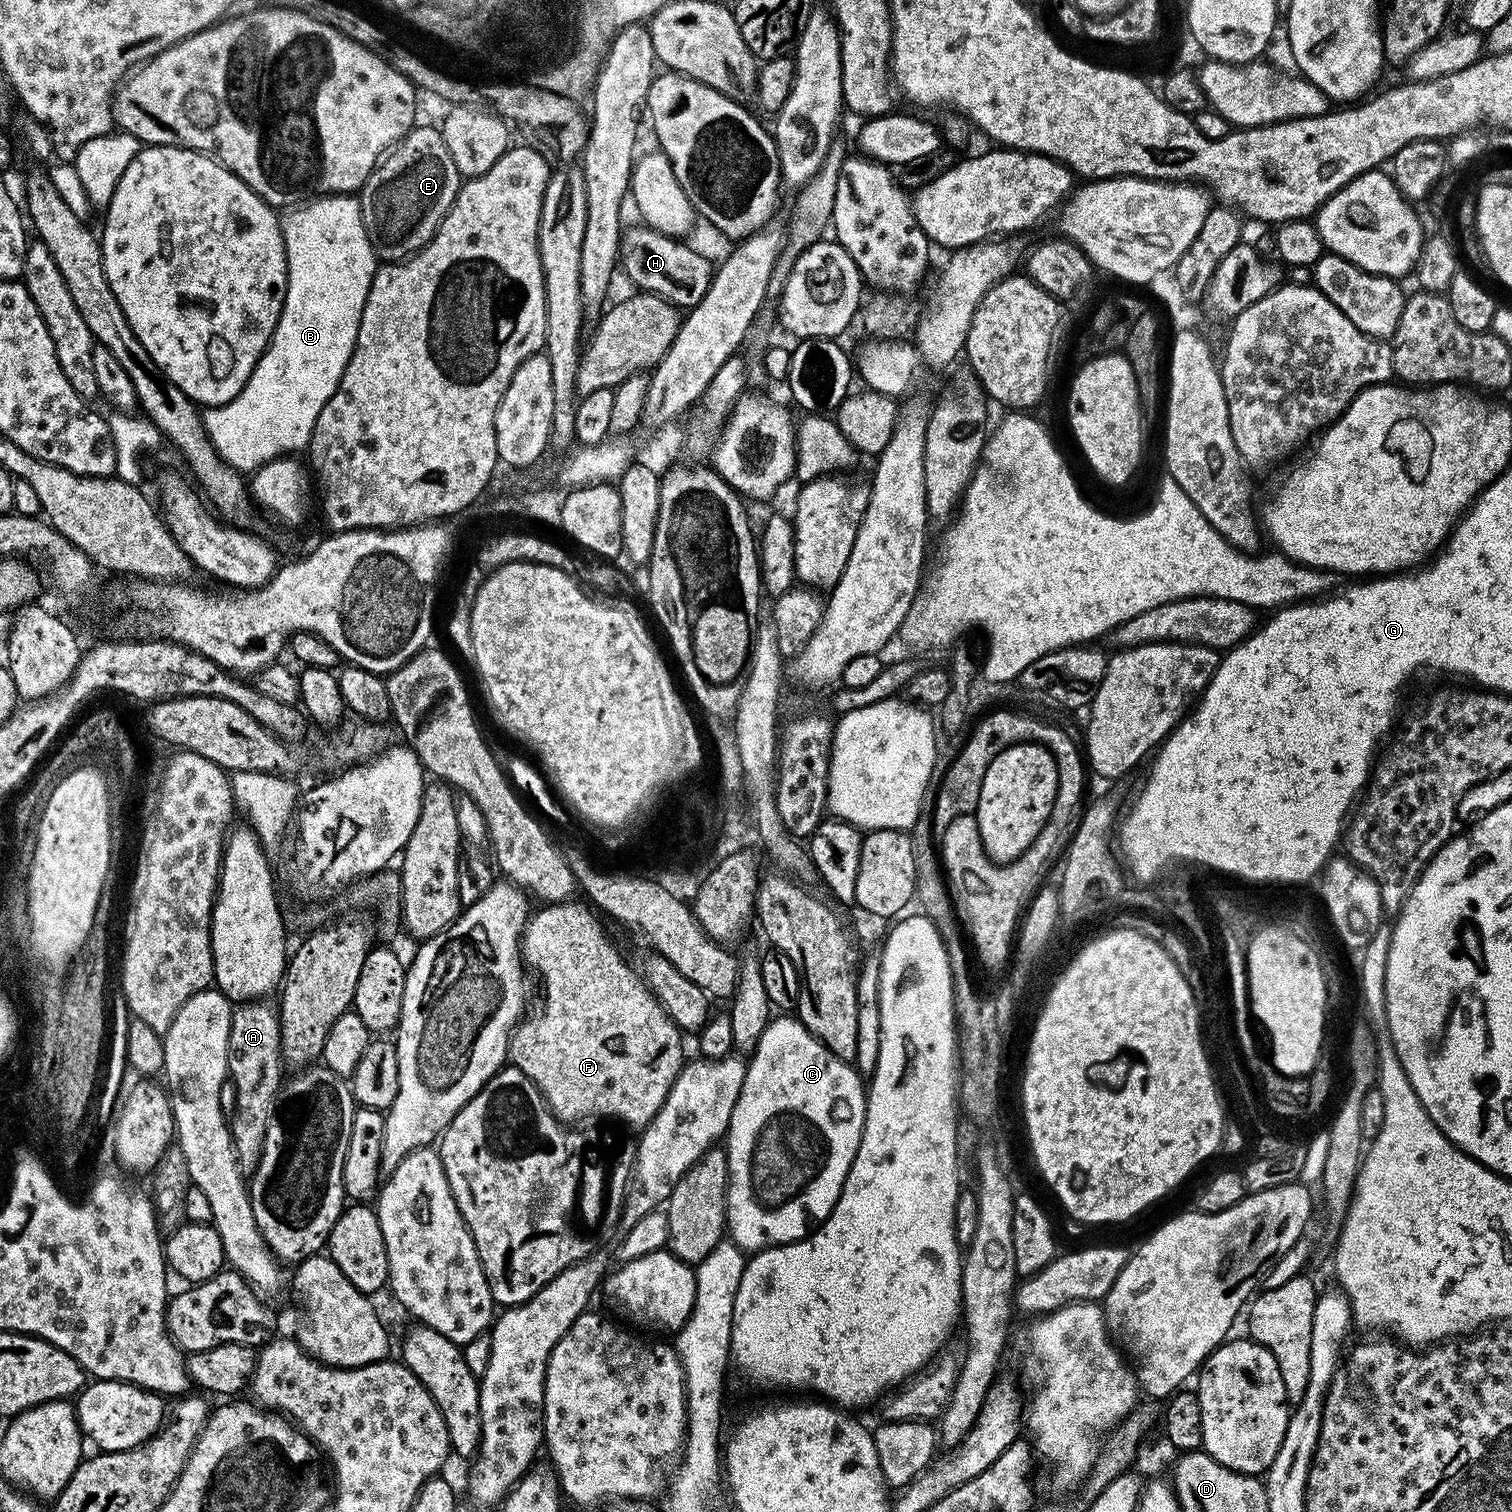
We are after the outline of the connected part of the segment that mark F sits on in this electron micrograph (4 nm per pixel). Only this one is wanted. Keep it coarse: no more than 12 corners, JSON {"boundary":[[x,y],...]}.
{"boundary":[[549,903],[511,1063],[563,1116],[654,1119],[682,1032],[597,913]]}

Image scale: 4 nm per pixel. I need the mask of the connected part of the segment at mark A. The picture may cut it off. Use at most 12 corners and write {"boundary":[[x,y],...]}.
{"boundary":[[266,1002],[233,1007],[228,1074],[232,1143],[256,1167],[278,1108],[280,1018]]}

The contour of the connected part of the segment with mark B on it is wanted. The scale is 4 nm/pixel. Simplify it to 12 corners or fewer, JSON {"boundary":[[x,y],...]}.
{"boundary":[[355,195],[282,220],[288,285],[202,416],[241,474],[312,440],[378,267]]}

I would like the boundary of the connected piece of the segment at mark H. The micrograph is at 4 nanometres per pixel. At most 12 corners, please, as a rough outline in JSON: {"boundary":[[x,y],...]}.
{"boundary":[[649,226],[623,229],[619,267],[690,310],[708,292],[700,252]]}

